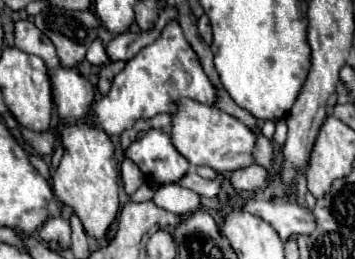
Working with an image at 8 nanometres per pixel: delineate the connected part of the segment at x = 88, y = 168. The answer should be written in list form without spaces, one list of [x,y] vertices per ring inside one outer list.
[[[18,21],[16,23],[16,47],[26,51],[26,53],[34,53],[34,55],[42,57],[44,63],[48,65],[54,103],[56,103],[58,115],[62,119],[60,139],[64,145],[64,157],[62,157],[60,167],[56,169],[56,173],[52,177],[52,189],[54,189],[56,197],[62,203],[70,205],[74,209],[74,213],[80,217],[80,221],[86,229],[86,235],[96,239],[96,241],[102,241],[106,237],[110,225],[114,223],[116,213],[119,213],[120,210],[114,145],[104,131],[90,127],[82,121],[86,111],[90,109],[92,95],[94,95],[90,81],[84,79],[82,75],[74,73],[72,69],[62,67],[58,61],[54,45],[42,43],[40,37],[42,37],[42,33],[34,27],[32,21]]]

